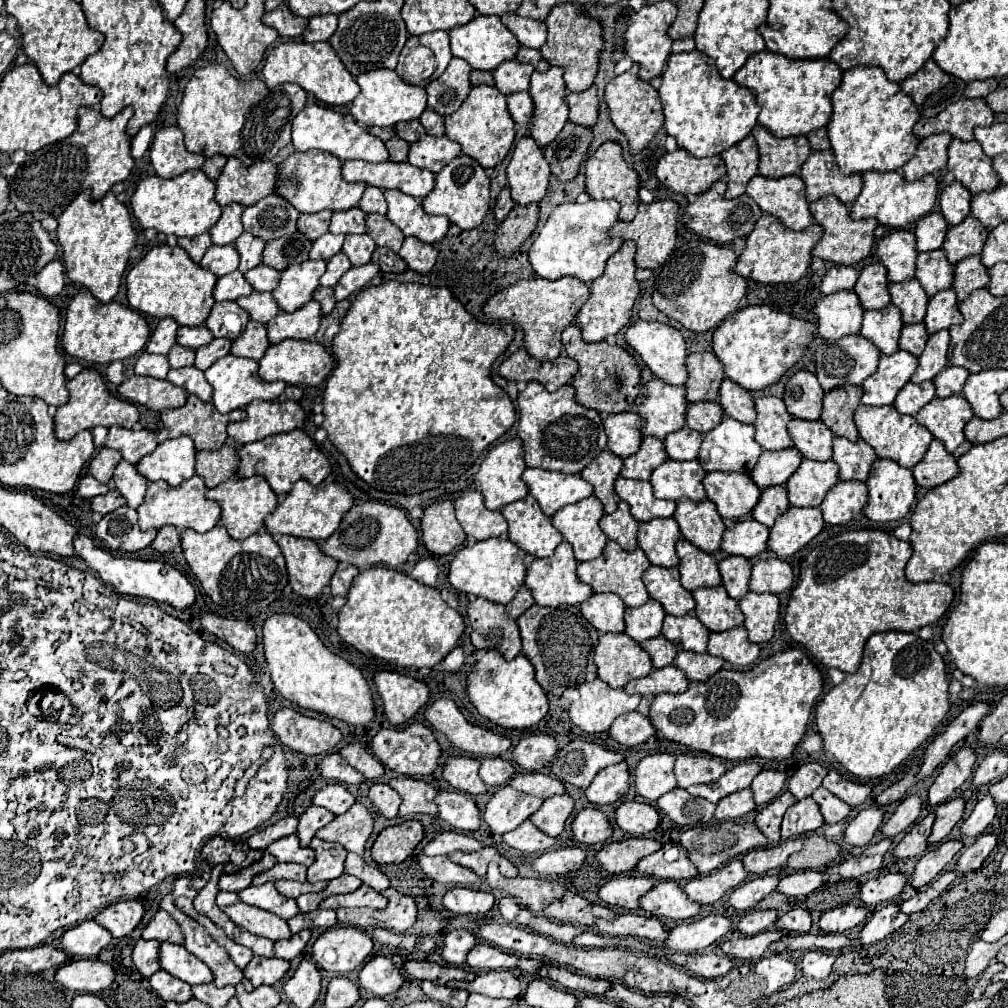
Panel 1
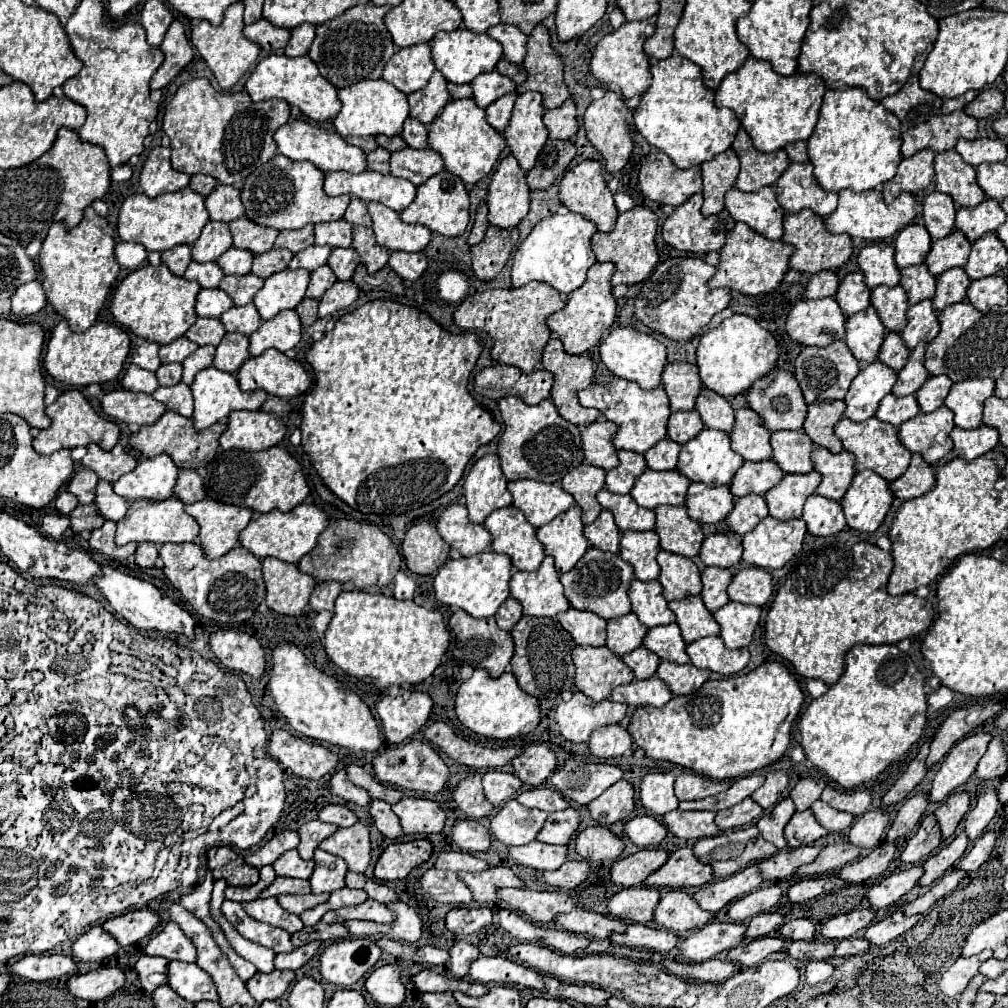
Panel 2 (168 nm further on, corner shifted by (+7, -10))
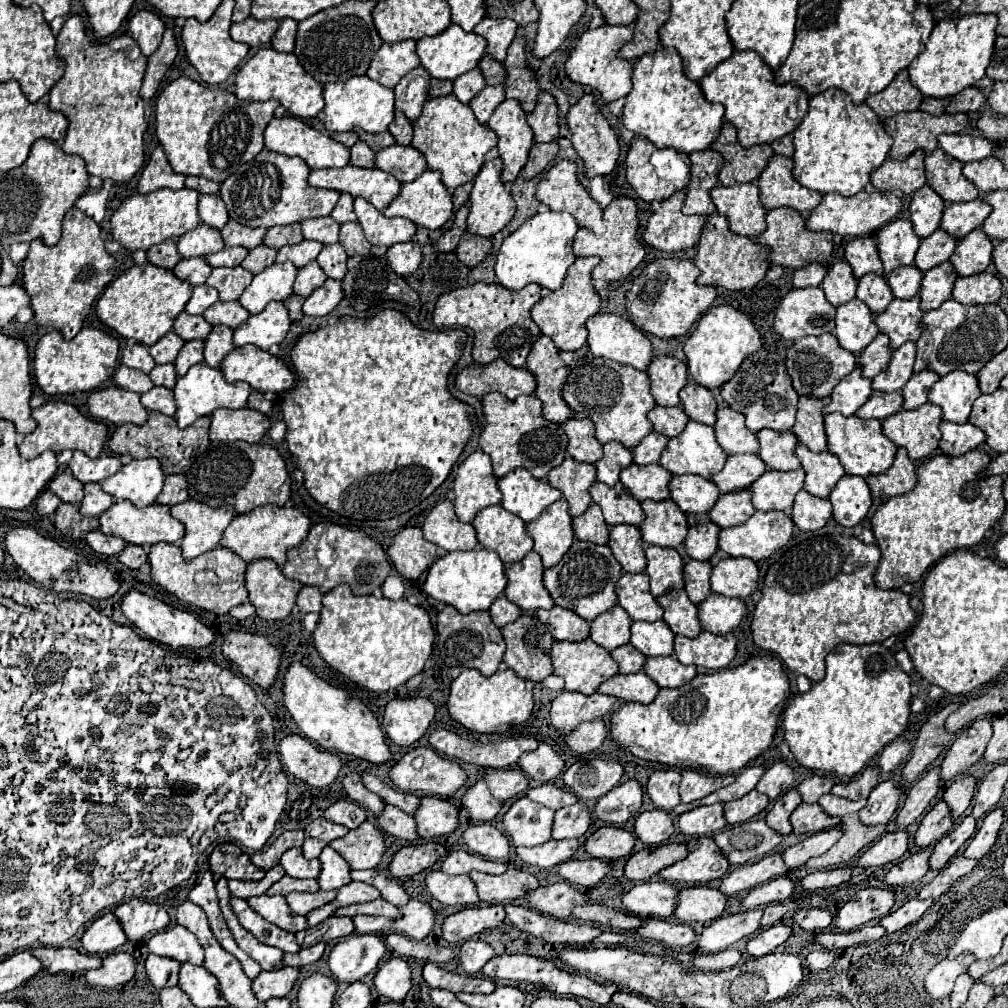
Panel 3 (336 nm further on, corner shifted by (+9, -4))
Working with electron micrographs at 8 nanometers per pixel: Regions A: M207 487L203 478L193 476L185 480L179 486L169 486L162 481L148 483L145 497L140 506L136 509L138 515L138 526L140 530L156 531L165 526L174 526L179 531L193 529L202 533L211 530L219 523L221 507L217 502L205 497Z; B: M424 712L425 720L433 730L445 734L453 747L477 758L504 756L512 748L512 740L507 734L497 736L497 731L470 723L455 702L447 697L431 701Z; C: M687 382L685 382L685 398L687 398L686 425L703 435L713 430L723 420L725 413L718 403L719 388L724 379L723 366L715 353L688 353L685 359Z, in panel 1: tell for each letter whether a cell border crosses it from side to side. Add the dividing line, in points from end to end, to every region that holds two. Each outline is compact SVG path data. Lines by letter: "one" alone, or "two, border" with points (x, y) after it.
A: one
B: one
C: two, border (717, 401), (700, 400), (688, 403)

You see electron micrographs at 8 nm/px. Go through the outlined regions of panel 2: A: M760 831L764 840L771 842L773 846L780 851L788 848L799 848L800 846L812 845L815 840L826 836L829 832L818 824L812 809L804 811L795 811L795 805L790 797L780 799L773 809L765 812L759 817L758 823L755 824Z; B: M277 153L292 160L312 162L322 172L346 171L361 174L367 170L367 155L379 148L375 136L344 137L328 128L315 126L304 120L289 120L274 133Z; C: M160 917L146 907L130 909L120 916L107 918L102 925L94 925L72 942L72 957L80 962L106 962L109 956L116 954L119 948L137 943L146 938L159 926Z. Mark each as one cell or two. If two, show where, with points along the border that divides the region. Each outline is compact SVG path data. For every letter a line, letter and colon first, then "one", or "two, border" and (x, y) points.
A: two, border (795, 811), (783, 827), (782, 834), (787, 846)
B: two, border (344, 139), (361, 148), (367, 154)
C: two, border (100, 926), (111, 936), (121, 946)

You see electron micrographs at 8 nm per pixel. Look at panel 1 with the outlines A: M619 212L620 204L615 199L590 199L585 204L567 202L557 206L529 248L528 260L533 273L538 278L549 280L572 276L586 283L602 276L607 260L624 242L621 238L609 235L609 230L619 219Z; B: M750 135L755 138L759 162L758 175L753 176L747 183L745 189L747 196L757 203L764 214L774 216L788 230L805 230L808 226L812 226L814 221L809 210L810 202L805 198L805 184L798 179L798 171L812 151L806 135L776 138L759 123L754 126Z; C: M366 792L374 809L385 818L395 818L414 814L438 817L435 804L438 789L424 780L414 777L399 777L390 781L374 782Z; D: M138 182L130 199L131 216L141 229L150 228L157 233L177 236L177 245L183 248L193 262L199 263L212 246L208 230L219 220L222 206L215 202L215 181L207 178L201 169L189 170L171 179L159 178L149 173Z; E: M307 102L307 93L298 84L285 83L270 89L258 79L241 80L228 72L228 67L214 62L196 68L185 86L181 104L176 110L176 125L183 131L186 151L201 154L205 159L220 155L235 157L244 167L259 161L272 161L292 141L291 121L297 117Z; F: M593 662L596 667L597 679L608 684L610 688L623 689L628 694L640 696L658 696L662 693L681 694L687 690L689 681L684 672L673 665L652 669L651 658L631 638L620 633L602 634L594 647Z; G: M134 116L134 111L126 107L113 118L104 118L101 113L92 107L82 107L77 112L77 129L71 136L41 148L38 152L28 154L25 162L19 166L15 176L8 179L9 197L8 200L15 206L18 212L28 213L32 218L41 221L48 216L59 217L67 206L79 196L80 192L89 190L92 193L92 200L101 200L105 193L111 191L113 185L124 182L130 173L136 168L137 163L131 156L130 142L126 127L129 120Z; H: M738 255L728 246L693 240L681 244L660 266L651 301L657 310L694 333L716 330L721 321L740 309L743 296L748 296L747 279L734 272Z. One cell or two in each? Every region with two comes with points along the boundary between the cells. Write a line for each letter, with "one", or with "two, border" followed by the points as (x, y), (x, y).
A: one
B: two, border (758, 175), (764, 177), (797, 175)
C: two, border (387, 781), (400, 796), (399, 814)
D: two, border (207, 231), (189, 237), (177, 237)
E: one
F: two, border (651, 668), (643, 677), (631, 679), (623, 688)
G: one
H: one

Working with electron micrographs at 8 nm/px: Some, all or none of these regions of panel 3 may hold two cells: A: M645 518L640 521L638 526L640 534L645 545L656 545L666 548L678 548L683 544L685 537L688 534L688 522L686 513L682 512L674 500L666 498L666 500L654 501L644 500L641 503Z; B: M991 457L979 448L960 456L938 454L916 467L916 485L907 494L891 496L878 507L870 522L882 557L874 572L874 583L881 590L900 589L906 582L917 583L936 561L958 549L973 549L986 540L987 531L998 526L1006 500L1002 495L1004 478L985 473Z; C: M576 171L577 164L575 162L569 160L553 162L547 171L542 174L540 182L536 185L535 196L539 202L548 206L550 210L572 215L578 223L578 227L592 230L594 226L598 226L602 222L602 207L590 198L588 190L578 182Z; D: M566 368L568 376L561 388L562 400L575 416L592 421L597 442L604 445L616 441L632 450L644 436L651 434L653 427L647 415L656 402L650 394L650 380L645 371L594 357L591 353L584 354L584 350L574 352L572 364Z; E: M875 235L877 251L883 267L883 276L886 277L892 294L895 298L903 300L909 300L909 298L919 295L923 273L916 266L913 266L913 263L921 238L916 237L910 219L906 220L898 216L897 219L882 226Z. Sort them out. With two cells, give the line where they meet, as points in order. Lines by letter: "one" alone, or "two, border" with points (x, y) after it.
A: one
B: one
C: one
D: one
E: two, border (912, 265), (899, 265), (886, 277)

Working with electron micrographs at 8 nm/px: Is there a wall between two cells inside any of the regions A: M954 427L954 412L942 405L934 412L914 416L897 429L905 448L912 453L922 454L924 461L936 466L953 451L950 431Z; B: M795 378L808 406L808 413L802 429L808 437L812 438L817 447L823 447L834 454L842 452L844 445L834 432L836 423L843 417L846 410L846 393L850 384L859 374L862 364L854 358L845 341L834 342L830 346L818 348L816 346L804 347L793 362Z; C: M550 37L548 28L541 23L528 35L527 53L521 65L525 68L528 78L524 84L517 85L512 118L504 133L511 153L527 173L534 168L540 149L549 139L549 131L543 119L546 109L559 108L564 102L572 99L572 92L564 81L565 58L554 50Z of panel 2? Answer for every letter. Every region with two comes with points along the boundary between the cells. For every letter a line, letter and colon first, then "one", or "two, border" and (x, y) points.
A: one
B: two, border (843, 400), (816, 400), (807, 404)
C: two, border (517, 94), (521, 91), (536, 90), (542, 96), (542, 104), (546, 108)

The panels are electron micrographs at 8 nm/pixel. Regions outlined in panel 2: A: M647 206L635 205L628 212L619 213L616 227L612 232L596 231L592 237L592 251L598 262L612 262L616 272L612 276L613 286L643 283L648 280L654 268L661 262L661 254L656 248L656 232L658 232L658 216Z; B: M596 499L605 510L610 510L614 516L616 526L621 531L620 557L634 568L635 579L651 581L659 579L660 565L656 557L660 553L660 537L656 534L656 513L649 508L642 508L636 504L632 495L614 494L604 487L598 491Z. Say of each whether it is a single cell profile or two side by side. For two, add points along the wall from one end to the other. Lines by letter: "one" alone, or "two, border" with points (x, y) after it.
A: one
B: two, border (654, 530), (626, 530), (621, 532)

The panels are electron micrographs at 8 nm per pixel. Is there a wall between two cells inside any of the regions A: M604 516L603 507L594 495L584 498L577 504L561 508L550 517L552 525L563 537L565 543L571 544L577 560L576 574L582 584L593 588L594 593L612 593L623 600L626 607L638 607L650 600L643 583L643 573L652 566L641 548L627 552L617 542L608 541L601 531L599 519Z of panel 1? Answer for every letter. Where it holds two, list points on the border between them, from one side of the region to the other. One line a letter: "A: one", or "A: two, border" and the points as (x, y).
A: two, border (607, 540), (599, 555), (590, 560), (578, 562)

